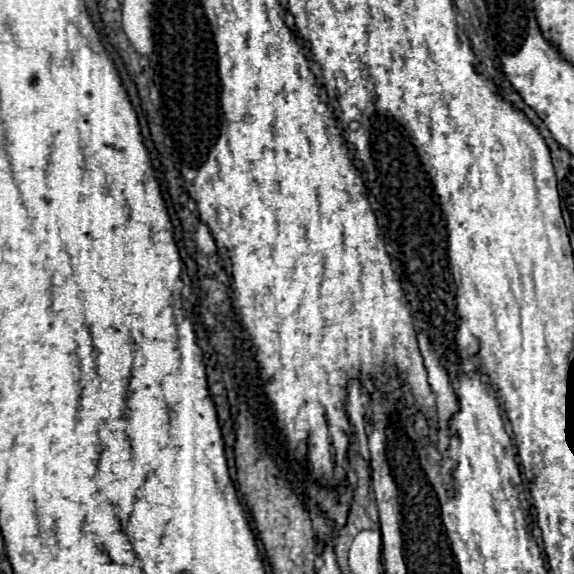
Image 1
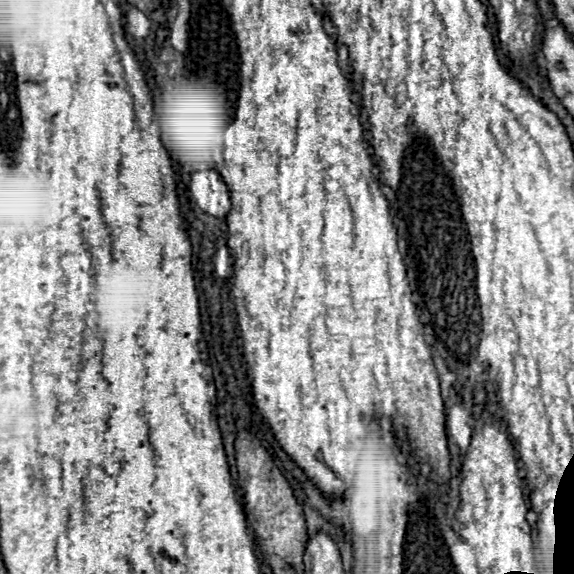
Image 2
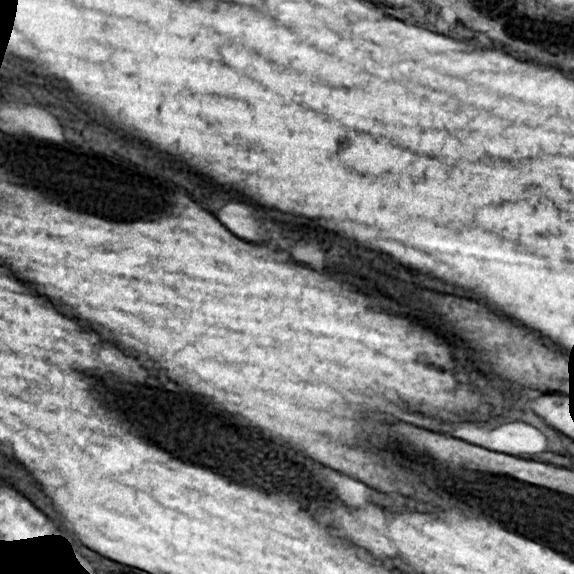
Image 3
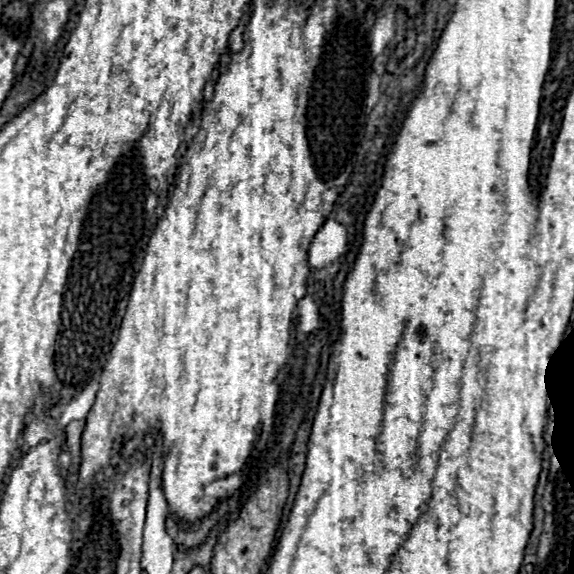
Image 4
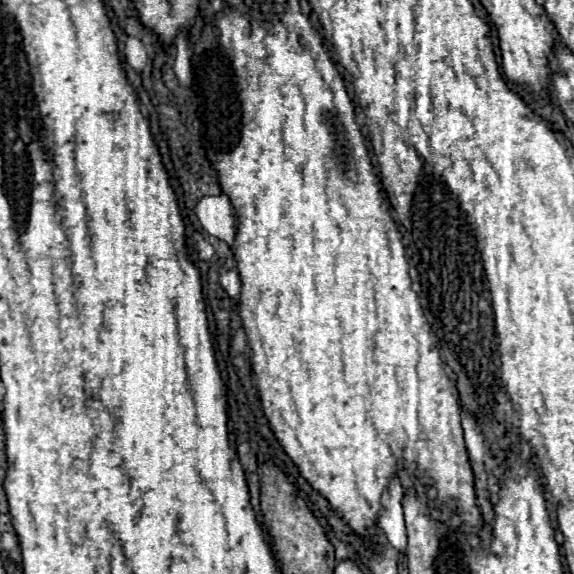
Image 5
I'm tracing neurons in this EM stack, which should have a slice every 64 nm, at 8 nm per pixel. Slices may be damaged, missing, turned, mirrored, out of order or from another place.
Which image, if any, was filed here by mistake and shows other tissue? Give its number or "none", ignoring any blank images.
none

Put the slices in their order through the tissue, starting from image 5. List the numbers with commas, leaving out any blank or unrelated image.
5, 2, 4, 3, 1

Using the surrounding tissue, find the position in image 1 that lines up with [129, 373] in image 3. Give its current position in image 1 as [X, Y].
[369, 163]

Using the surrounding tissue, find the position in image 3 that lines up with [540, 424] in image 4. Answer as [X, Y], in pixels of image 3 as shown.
[456, 41]

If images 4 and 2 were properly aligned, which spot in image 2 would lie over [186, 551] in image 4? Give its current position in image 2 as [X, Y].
[333, 507]

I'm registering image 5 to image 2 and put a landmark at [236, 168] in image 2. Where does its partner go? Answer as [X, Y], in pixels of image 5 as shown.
[245, 190]

